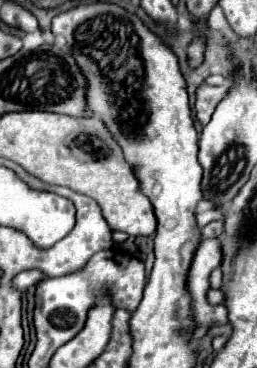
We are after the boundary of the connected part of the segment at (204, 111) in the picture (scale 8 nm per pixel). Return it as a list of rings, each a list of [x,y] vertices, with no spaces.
[[[226,80],[220,86],[208,86],[208,84],[200,84],[196,88],[196,118],[206,126],[214,114],[214,108],[218,106],[220,98],[224,98],[226,90],[228,90],[230,82]]]

